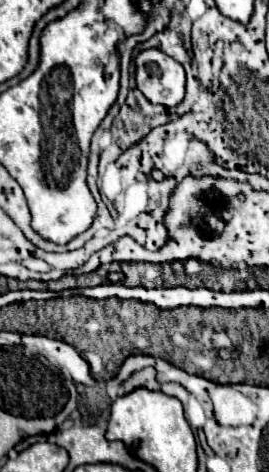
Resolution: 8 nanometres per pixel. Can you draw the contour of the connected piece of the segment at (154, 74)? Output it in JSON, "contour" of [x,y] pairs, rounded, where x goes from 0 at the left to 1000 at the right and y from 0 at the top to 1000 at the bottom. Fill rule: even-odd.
{"contour":[[[591,102],[524,106],[502,119],[502,174],[561,220],[636,229],[658,225],[688,203],[680,140]]]}

